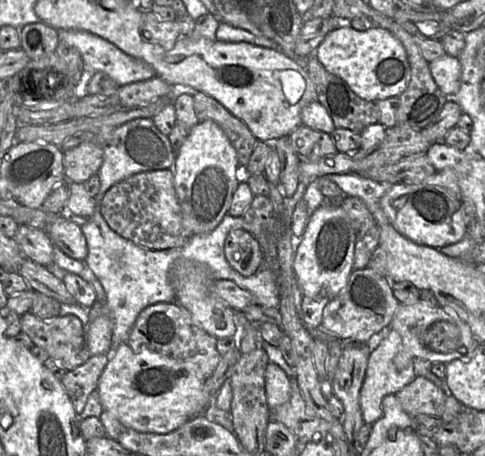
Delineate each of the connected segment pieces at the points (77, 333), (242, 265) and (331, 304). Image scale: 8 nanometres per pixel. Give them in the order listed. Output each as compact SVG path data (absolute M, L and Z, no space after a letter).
M31 311L20 316L21 331L26 333L33 344L43 348L49 356L66 370L72 370L83 364L91 355L87 345L86 327L75 315L57 315L50 320L41 320Z
M244 229L229 231L224 253L230 266L243 276L254 274L262 264L262 251L257 239Z
M369 267L354 269L345 287L331 298L325 307L321 329L318 330L318 333L317 331L313 333L323 336L325 341L342 339L366 343L372 335L380 332L383 328L390 327L399 305L392 291L391 281L387 276L381 276Z

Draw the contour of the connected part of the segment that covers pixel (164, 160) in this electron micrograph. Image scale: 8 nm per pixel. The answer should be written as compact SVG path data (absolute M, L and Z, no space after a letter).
M137 118L117 127L111 139L104 146L103 163L98 172L100 187L96 199L96 208L105 193L116 183L139 172L173 169L174 152L168 136L163 134L151 118Z

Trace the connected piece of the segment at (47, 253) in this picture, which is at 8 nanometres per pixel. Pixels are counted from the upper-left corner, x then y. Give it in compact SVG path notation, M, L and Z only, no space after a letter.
M20 225L13 239L26 258L46 267L54 264L53 243L44 230Z

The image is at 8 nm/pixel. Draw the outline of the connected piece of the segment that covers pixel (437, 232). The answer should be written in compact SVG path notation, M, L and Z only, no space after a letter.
M446 168L437 171L419 183L392 184L380 199L380 206L389 223L397 232L411 241L439 249L460 241L467 233L464 219L463 196L454 169Z

